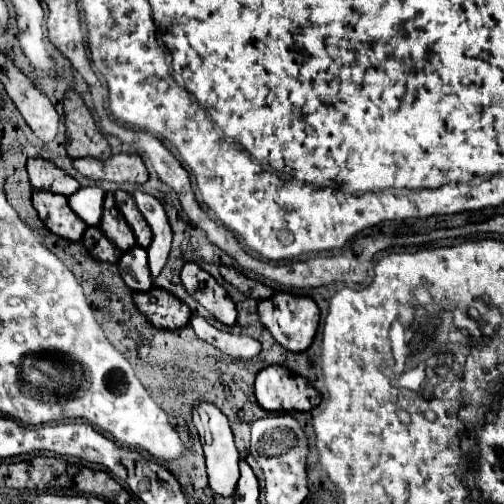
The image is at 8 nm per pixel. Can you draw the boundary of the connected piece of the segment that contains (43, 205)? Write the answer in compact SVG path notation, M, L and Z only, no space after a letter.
M35 191L33 193L33 207L37 209L41 221L45 223L45 227L49 231L53 231L55 235L61 235L69 241L81 239L81 235L87 229L87 223L71 211L65 195Z

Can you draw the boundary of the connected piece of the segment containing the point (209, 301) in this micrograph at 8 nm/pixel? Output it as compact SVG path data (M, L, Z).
M221 287L221 293L217 293L217 297L199 297L197 299L207 311L211 311L217 321L225 323L225 325L235 325L237 319L237 309L233 299L227 295L225 287Z

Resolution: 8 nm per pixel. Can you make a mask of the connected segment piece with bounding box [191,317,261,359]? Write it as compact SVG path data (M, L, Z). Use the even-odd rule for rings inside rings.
M193 317L191 321L195 333L199 339L211 343L221 353L233 357L233 359L253 359L261 351L261 343L247 335L233 335L227 331L219 331L217 327L209 325L205 317Z

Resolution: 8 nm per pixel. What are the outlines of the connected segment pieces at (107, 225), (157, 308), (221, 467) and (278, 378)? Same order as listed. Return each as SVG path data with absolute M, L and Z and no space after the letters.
M109 193L107 199L105 199L105 205L103 205L103 217L101 217L101 225L103 233L109 237L109 241L113 241L113 245L117 245L121 251L125 249L131 249L137 241L135 241L135 235L131 231L131 227L127 225L125 217L121 215L121 211L117 209L115 201L113 201L113 195Z
M153 287L145 293L133 293L133 299L141 313L161 329L179 329L185 327L191 319L191 309L179 301L173 293Z
M201 401L193 405L193 425L199 433L203 451L205 451L205 459L207 459L207 475L209 475L209 487L223 497L231 497L235 493L235 485L239 481L239 451L235 447L233 441L233 433L229 429L229 421L225 417L225 413L215 407L213 403Z
M269 365L257 373L255 395L265 411L311 411L321 403L321 393L309 379L281 365Z

